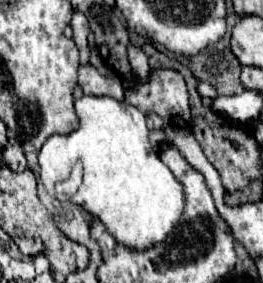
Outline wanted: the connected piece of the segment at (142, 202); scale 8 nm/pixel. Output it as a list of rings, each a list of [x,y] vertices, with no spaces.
[[[83,96],[75,100],[75,110],[81,118],[81,128],[65,136],[51,136],[39,150],[39,176],[47,192],[61,202],[83,206],[91,216],[105,224],[119,244],[127,244],[127,248],[147,250],[163,242],[183,214],[185,196],[183,184],[175,180],[173,172],[161,162],[159,154],[149,144],[145,114],[111,96]]]

